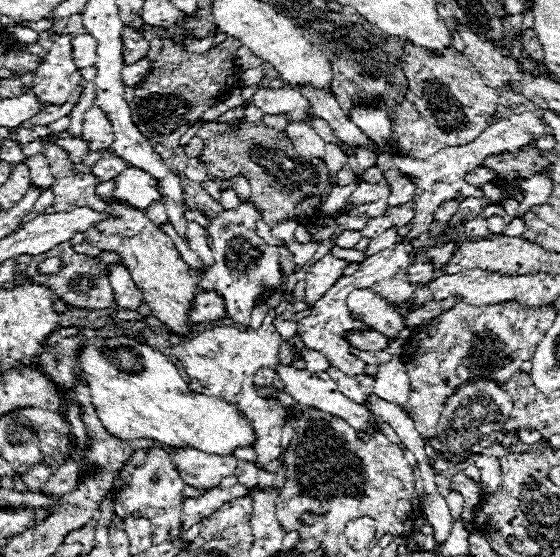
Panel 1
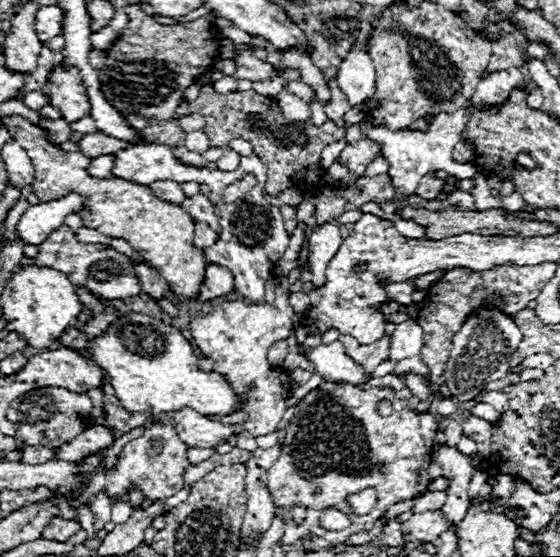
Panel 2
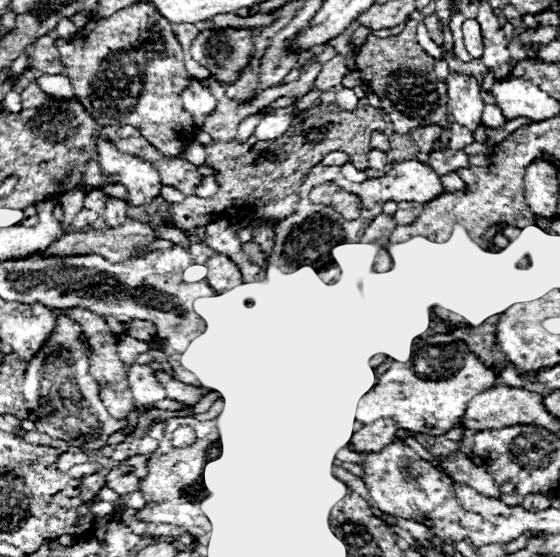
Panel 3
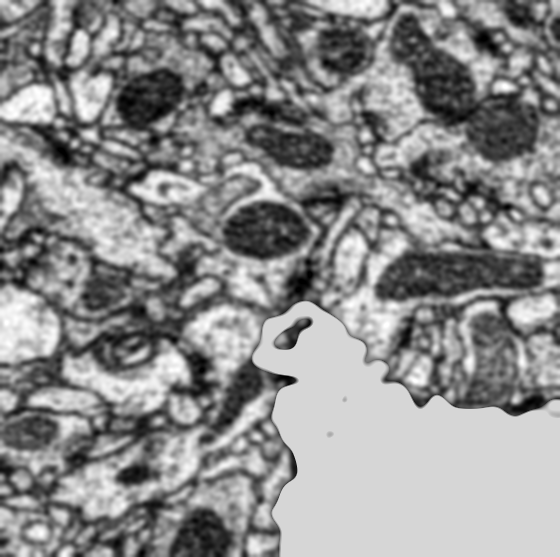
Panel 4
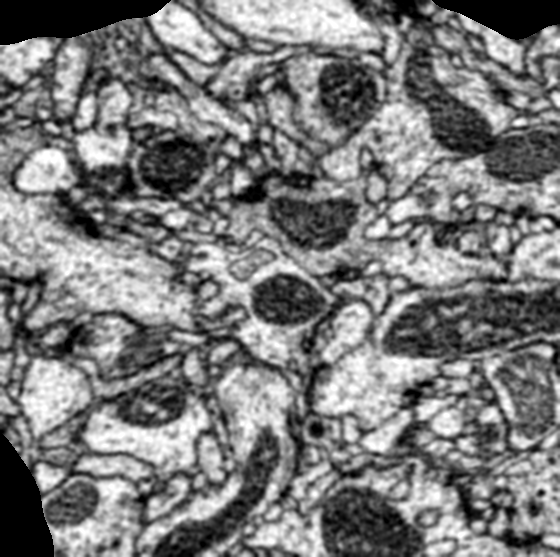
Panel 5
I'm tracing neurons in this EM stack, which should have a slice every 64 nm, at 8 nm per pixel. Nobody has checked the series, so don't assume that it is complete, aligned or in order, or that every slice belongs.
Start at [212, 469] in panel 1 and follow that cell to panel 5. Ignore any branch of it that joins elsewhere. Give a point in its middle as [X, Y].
[211, 455]

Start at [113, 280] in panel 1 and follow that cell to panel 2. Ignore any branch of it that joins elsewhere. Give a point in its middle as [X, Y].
[153, 284]

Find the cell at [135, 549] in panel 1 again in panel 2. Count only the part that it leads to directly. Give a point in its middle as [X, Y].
[135, 497]

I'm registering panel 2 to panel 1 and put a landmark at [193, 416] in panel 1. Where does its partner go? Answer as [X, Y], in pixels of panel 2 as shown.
[202, 390]

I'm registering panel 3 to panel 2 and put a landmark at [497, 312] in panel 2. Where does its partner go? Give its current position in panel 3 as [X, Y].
[46, 362]

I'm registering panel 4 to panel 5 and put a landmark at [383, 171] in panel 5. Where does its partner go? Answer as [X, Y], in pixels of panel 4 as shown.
[372, 119]

